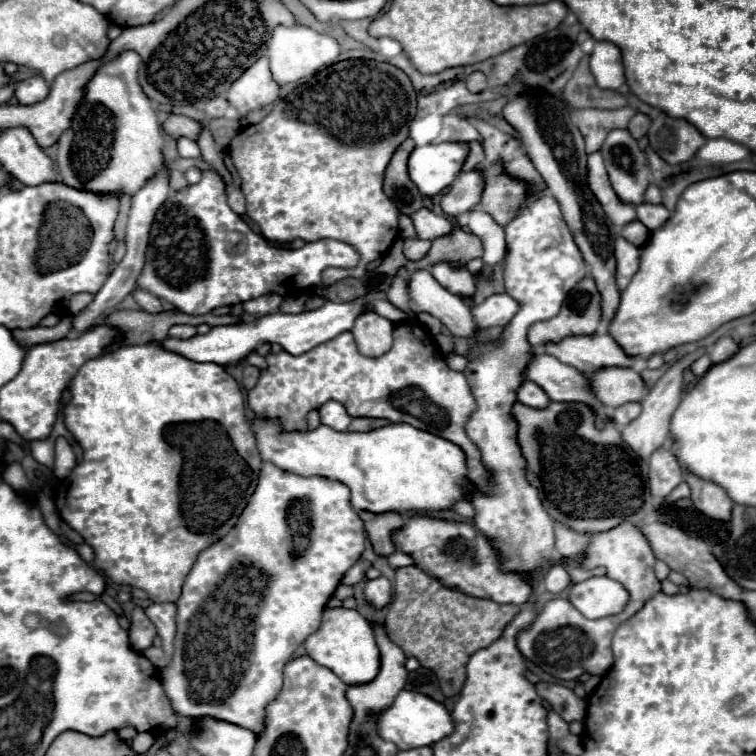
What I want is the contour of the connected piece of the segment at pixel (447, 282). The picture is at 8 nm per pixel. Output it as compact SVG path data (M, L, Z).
M439 263L429 267L429 273L443 285L447 291L455 293L457 297L473 297L475 295L475 279L467 269L453 269L447 263Z

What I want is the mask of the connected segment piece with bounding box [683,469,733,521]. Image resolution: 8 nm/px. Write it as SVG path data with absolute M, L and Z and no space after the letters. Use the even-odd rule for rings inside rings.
M683 469L683 477L685 477L687 485L691 485L691 499L701 513L705 513L707 517L717 519L717 521L729 519L733 501L727 497L723 487L719 487L711 481L705 481L701 477L695 477L687 469Z

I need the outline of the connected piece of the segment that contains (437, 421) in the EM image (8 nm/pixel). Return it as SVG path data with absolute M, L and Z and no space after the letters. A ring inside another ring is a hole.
M405 321L405 323L395 325L391 351L387 351L385 355L381 355L381 357L377 357L377 359L369 359L369 357L361 355L361 353L357 351L357 347L355 347L355 341L353 341L353 337L351 337L351 332L345 331L335 337L335 339L331 339L331 341L327 341L327 343L321 343L321 345L317 345L315 349L311 349L309 353L303 353L303 355L297 355L297 357L293 357L293 355L289 355L289 353L285 353L285 351L281 351L281 353L277 353L277 355L267 355L267 365L269 365L269 367L261 371L257 385L255 385L255 387L249 391L249 395L247 395L247 405L253 409L253 413L255 413L257 419L277 419L277 421L281 423L281 429L283 429L283 431L307 431L307 413L313 411L313 409L319 409L323 403L327 403L327 401L333 399L333 401L343 403L345 409L347 409L347 413L349 413L351 417L375 417L375 419L387 419L387 421L391 421L391 423L409 423L409 425L413 425L413 427L417 427L417 429L423 429L423 431L429 431L429 433L435 433L435 435L439 435L439 437L443 437L443 439L453 441L455 445L459 445L459 447L465 451L467 469L469 469L469 479L475 481L475 485L479 485L479 481L483 481L483 465L479 465L479 449L475 449L473 441L467 437L467 433L465 433L465 429L463 429L463 425L467 425L467 417L471 417L471 413L475 411L475 397L471 397L471 389L469 389L467 379L463 377L463 373L449 369L449 365L445 363L445 357L437 351L437 347L435 347L435 343L433 343L433 337L431 337L417 321L415 321L415 323L413 323L413 321Z

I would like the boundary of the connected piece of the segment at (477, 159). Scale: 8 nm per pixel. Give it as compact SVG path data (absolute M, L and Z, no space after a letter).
M467 143L467 147L469 147L469 155L467 155L467 161L463 163L463 171L473 169L473 167L477 167L477 165L481 165L485 161L483 147L479 143Z

